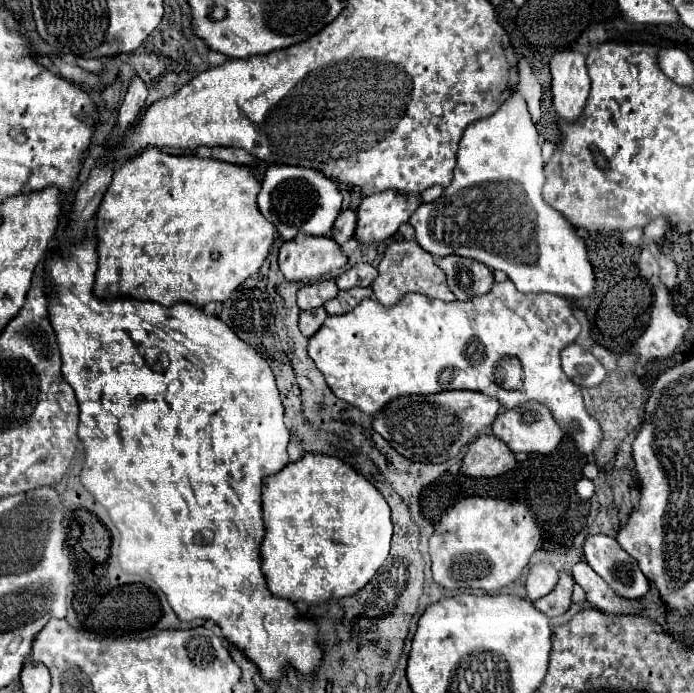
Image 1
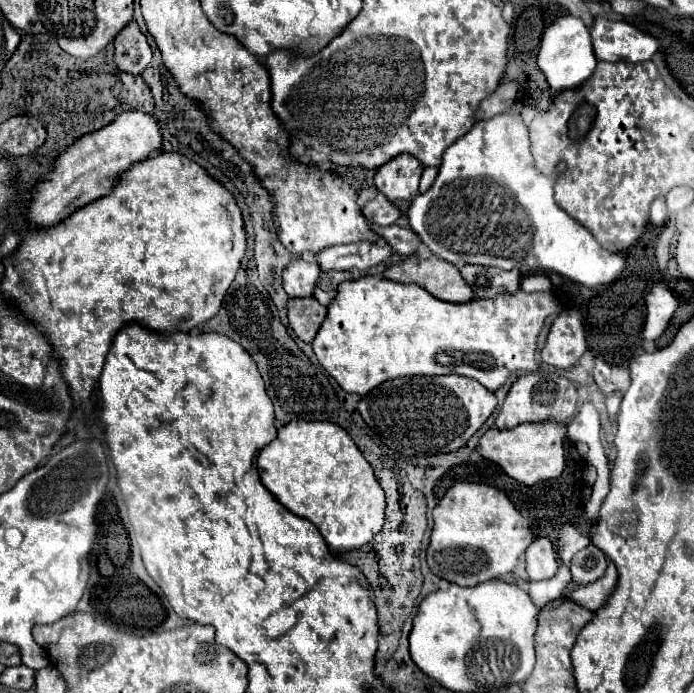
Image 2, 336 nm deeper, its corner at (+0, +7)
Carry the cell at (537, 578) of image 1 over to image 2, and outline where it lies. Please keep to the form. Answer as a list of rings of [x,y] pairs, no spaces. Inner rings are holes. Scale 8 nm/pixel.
[[[547,537],[535,539],[527,547],[527,573],[531,581],[543,581],[551,579],[556,575],[559,565],[557,565],[556,551],[552,541]]]

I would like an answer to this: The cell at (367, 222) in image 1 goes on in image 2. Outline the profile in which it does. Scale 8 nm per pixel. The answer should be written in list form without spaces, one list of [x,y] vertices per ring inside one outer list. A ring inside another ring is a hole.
[[[405,153],[379,167],[373,181],[379,193],[383,193],[391,203],[397,203],[409,201],[419,193],[421,173],[421,161]]]

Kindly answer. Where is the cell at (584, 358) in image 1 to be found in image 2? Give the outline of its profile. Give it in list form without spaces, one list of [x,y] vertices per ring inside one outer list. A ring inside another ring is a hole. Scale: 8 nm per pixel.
[[[577,309],[561,311],[553,323],[547,343],[543,347],[543,353],[541,353],[543,363],[569,371],[581,359],[581,355],[587,351],[583,331],[585,331],[583,317]]]

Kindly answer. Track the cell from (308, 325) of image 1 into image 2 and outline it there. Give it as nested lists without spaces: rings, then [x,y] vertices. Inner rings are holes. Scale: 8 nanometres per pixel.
[[[307,297],[307,299],[289,299],[289,325],[295,331],[295,335],[305,341],[311,343],[315,333],[319,331],[325,315],[327,315],[327,307],[323,307],[315,297]]]

